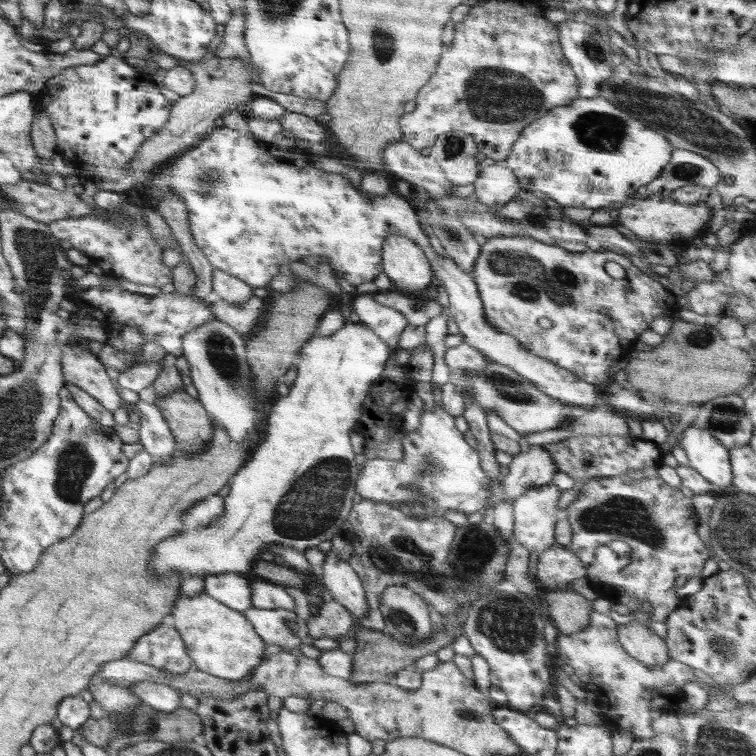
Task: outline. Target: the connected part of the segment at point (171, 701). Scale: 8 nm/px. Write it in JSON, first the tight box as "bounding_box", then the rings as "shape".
{"bounding_box":[128,681,180,713],"shape":[[[138,681],[128,687],[129,691],[135,694],[142,703],[156,710],[169,713],[180,707],[180,692],[167,684],[154,681]]]}

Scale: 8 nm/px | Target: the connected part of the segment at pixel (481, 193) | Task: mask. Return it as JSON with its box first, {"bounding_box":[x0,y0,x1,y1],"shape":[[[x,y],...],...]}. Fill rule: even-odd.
{"bounding_box":[470,161,522,208],"shape":[[[498,161],[493,165],[486,165],[470,187],[475,188],[478,202],[496,208],[519,196],[522,182],[508,170],[504,162]]]}

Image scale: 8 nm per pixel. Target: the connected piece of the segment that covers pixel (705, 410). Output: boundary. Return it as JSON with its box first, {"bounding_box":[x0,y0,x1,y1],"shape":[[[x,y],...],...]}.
{"bounding_box":[691,394,755,450],"shape":[[[737,394],[713,398],[696,408],[698,412],[691,426],[712,434],[728,450],[749,444],[755,426],[746,418],[743,408],[744,401]]]}

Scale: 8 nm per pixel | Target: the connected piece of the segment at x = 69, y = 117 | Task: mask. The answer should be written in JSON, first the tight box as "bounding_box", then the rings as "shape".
{"bounding_box":[39,55,173,180],"shape":[[[109,55],[100,62],[72,66],[49,78],[39,93],[39,105],[49,114],[50,122],[57,138],[57,154],[69,160],[77,173],[88,179],[118,180],[127,176],[127,164],[133,159],[140,145],[153,137],[169,119],[173,103],[166,100],[160,88],[147,72],[139,72],[121,56]]]}

